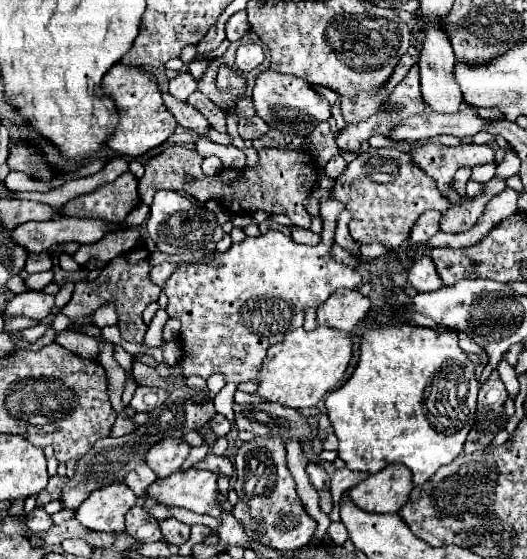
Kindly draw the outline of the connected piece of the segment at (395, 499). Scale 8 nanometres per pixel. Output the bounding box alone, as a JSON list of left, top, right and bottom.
[348,463,414,513]

